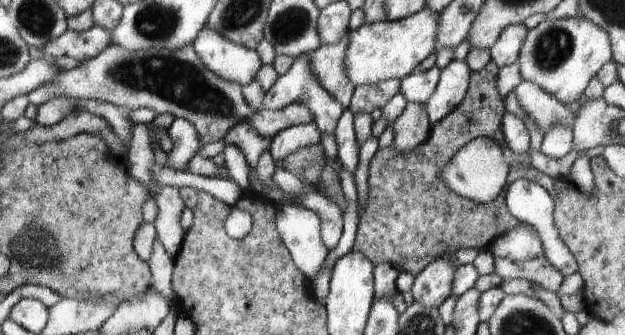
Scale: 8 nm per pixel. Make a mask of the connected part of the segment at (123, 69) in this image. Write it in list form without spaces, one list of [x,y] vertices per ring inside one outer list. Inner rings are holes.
[[[110,43],[95,58],[83,61],[70,70],[61,71],[60,75],[53,77],[48,83],[40,84],[26,94],[26,97],[36,107],[57,97],[67,97],[107,101],[124,106],[127,110],[148,108],[157,114],[170,112],[188,120],[196,128],[201,146],[223,141],[233,127],[243,122],[248,123],[261,138],[269,140],[286,128],[313,122],[313,115],[304,103],[293,103],[281,110],[253,110],[244,99],[242,88],[211,72],[197,56],[194,45],[185,45],[175,51],[128,51]]]

